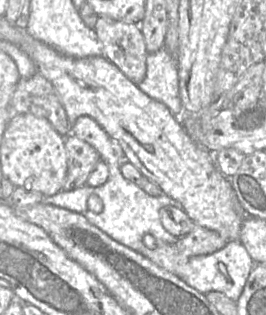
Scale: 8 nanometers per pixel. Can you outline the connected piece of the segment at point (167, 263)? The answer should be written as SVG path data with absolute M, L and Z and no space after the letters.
M194 225L193 229L175 243L165 243L150 234L143 237L141 254L160 268L179 274L179 267L190 258L212 254L227 245L228 241L216 231Z

